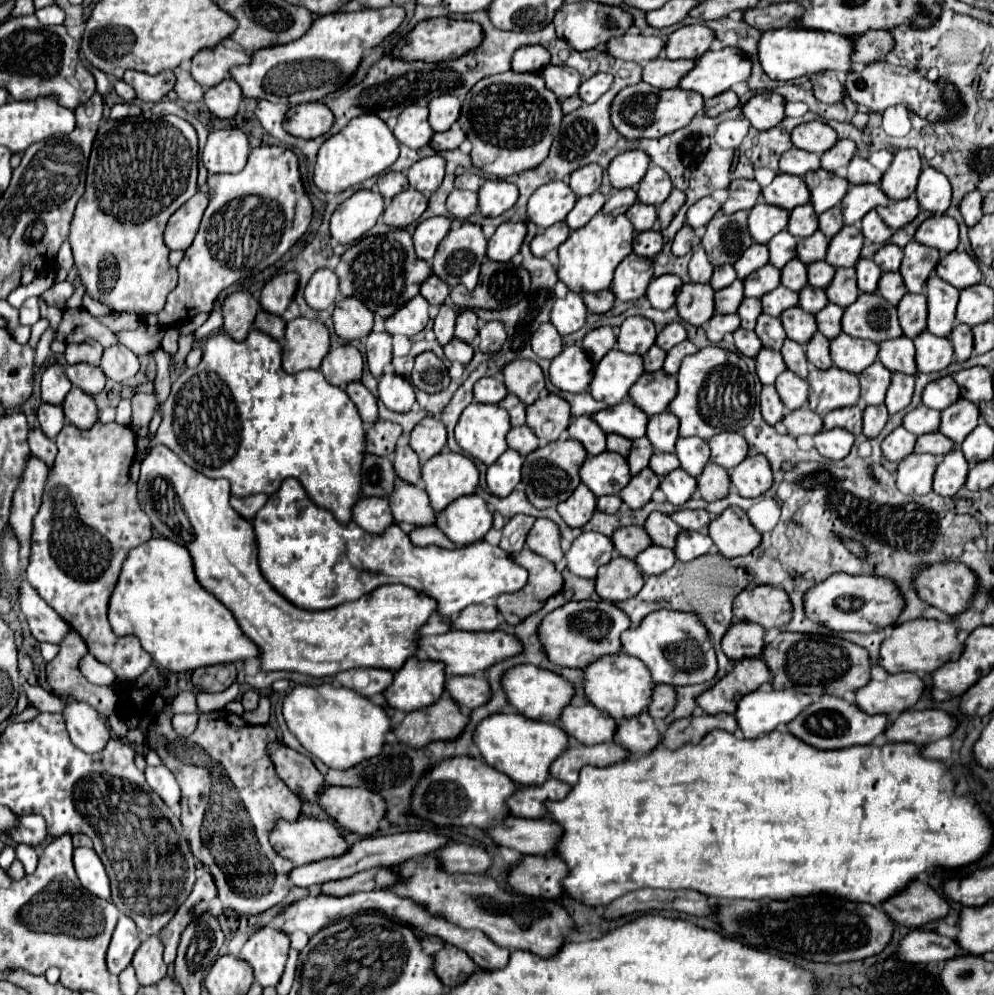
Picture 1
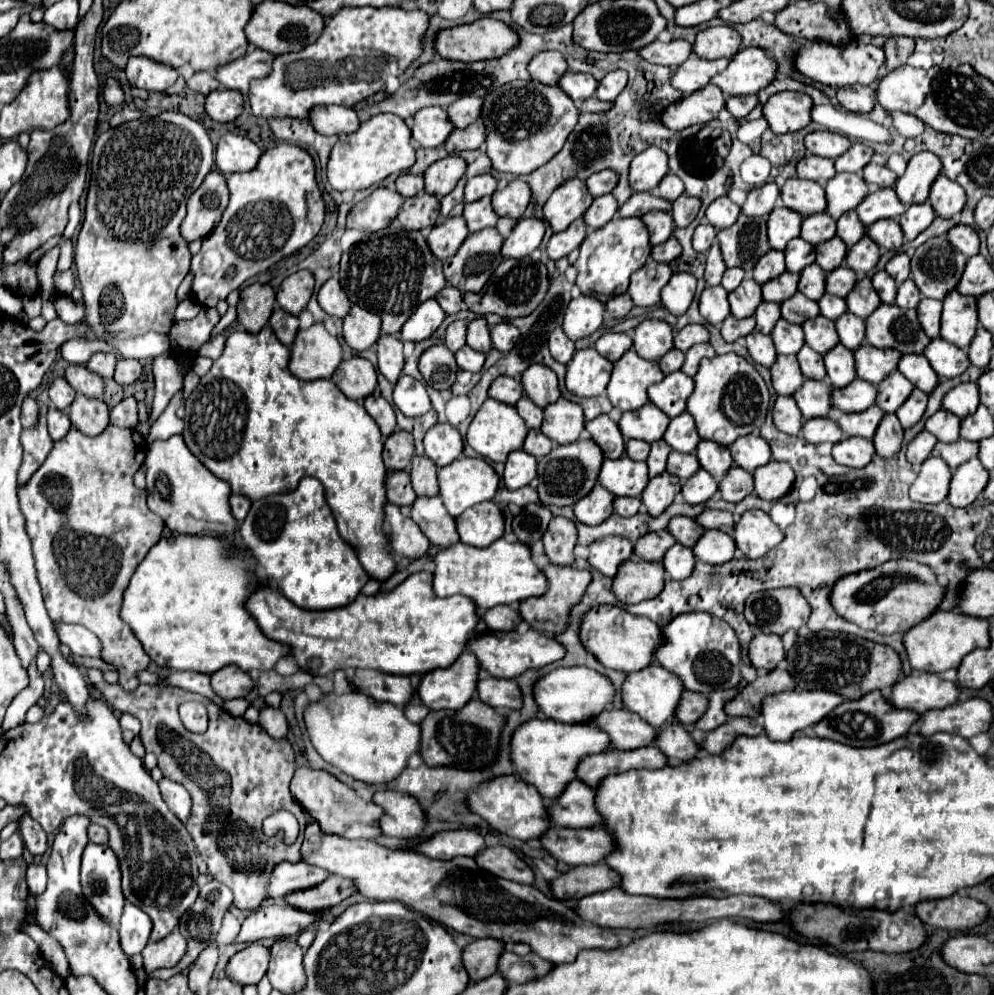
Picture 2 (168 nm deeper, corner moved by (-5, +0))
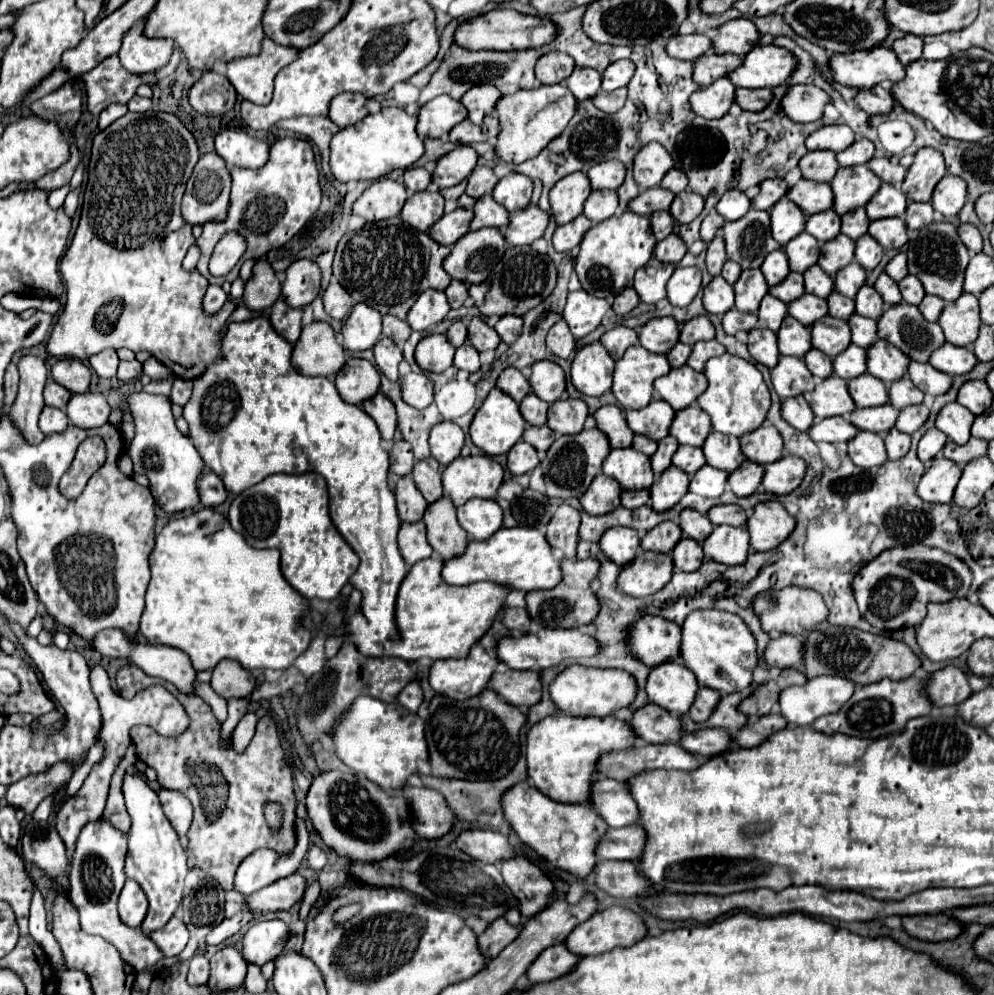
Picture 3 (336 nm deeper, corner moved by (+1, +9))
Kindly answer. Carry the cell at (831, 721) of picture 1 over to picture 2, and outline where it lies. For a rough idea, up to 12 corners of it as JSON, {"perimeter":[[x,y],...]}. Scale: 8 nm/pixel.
{"perimeter":[[879,691],[843,701],[811,727],[821,739],[875,747],[905,735],[917,713]]}

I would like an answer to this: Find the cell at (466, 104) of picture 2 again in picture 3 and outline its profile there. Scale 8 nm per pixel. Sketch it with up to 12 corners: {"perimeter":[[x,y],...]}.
{"perimeter":[[471,88],[461,98],[473,124],[495,110],[501,90]]}

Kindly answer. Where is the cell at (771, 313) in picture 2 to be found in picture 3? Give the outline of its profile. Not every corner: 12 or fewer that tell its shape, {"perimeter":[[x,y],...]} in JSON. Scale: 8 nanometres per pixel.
{"perimeter":[[767,294],[761,300],[757,326],[777,332],[787,304]]}

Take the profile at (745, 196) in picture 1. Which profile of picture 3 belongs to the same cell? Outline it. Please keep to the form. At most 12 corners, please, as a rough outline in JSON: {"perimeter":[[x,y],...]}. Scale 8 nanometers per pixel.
{"perimeter":[[783,178],[765,180],[753,208],[771,210],[789,190]]}

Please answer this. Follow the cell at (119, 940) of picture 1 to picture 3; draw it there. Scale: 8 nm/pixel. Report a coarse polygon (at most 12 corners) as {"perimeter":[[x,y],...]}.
{"perimeter":[[135,880],[119,896],[119,916],[127,926],[141,926],[147,896]]}

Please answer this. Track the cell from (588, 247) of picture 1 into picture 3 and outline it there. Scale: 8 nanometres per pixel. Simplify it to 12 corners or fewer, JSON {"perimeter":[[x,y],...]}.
{"perimeter":[[635,212],[593,224],[575,272],[613,300],[633,286],[657,240]]}

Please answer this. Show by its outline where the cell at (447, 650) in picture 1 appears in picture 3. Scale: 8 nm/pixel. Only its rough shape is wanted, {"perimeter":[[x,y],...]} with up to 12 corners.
{"perimeter":[[581,630],[501,638],[497,658],[513,670],[545,670],[593,658],[599,644]]}

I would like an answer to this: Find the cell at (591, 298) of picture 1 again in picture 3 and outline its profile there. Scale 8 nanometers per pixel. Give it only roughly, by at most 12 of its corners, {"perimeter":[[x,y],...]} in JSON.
{"perimeter":[[633,288],[617,294],[613,310],[617,316],[629,314],[639,304]]}

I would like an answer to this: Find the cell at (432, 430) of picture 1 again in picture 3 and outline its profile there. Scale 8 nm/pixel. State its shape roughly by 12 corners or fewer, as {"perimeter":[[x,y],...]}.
{"perimeter":[[457,424],[433,428],[431,456],[447,466],[461,454],[465,434]]}

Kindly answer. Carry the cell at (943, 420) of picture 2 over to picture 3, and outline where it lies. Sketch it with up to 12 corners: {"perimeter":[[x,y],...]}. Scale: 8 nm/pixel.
{"perimeter":[[959,402],[939,412],[935,426],[955,444],[971,438],[973,412]]}

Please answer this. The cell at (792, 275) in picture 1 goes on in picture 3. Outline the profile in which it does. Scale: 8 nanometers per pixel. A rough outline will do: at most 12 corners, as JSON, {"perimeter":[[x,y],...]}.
{"perimeter":[[819,266],[809,268],[805,290],[819,298],[835,292],[835,282]]}

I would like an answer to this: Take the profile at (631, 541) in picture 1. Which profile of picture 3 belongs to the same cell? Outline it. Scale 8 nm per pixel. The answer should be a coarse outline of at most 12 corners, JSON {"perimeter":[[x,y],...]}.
{"perimeter":[[661,522],[649,530],[643,550],[671,552],[683,538],[675,522]]}

